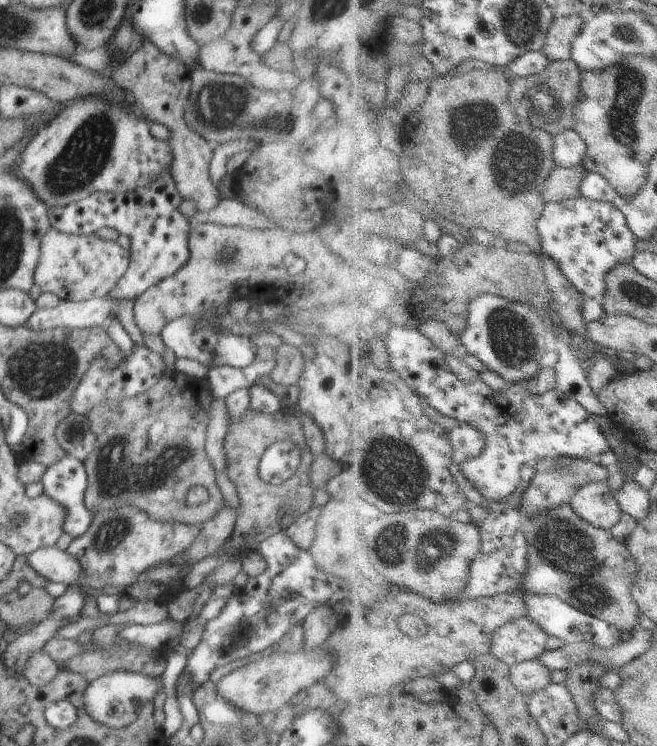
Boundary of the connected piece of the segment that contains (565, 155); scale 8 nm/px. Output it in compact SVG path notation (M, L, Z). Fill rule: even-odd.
M566 130L555 136L556 148L554 158L558 165L566 168L576 168L584 165L589 155L589 145L586 138L577 130Z

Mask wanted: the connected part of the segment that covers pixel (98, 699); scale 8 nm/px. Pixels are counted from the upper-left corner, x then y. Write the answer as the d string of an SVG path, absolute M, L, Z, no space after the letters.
M112 672L98 680L95 679L87 686L83 695L83 704L94 721L112 729L120 729L135 722L140 710L151 701L153 702L156 695L164 693L162 687L160 676L151 678L134 672Z

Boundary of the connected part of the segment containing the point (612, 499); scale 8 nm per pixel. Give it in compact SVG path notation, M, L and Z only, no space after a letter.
M608 480L588 484L578 491L571 504L584 520L601 529L611 530L622 518L617 493L610 488Z

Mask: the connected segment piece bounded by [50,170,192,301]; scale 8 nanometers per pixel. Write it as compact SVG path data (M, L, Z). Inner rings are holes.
M170 170L153 184L130 193L94 192L90 197L66 207L50 210L51 226L70 235L92 235L103 227L113 228L131 241L131 264L124 277L105 296L118 301L132 300L175 274L189 258L188 236L192 226L179 210L184 198L176 189Z

